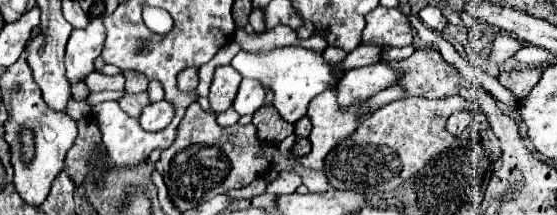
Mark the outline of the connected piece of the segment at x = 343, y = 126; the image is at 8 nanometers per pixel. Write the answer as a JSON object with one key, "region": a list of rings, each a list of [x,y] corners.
{"region":[[[337,89],[325,91],[319,97],[315,97],[309,105],[307,117],[313,125],[309,141],[313,145],[311,153],[303,159],[299,159],[309,169],[323,169],[325,155],[347,135],[353,135],[357,129],[357,121],[361,119],[357,115],[361,105],[353,105],[349,111],[341,111],[337,105]]]}

